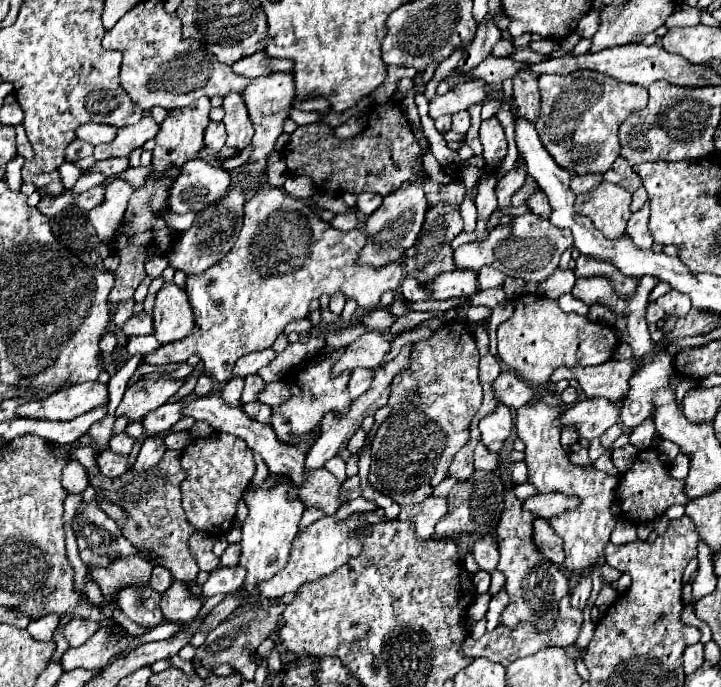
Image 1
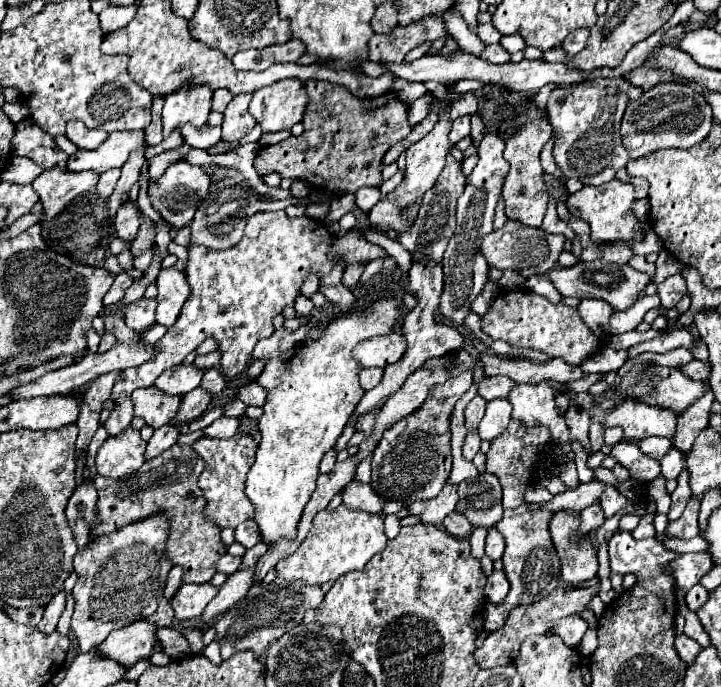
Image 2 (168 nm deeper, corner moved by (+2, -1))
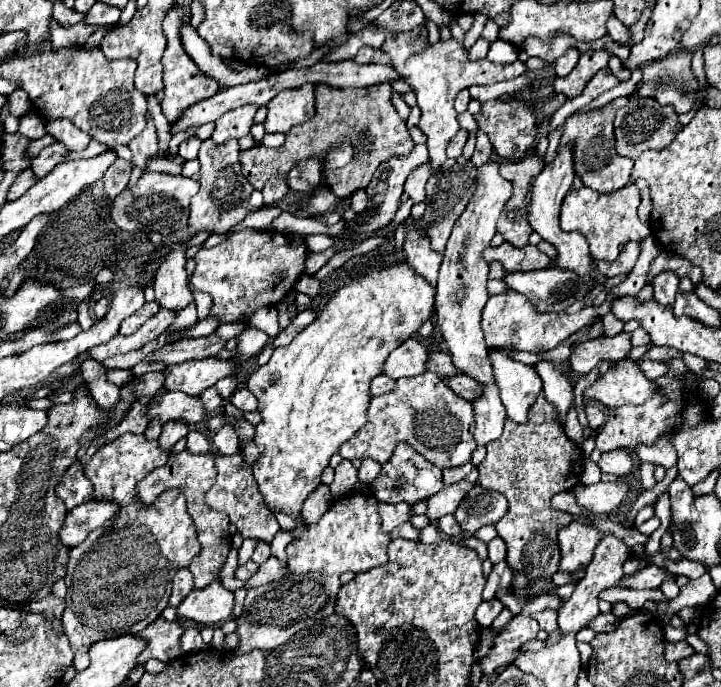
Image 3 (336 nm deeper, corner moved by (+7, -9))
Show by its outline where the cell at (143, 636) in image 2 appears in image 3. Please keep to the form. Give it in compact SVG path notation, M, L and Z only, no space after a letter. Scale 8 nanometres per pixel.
M157 619L157 623L151 623L149 627L145 627L145 631L141 631L141 639L147 641L145 649L139 653L135 667L141 667L147 659L159 659L159 661L173 661L181 655L179 649L179 637L185 631L185 627L181 625L181 621L165 621L165 619Z

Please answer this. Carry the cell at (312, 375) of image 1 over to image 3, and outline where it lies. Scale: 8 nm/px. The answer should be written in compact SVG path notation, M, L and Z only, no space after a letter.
M399 263L375 269L341 287L311 325L307 325L289 345L275 349L269 363L249 377L247 389L259 399L259 413L263 417L255 427L253 441L263 445L263 453L253 465L253 475L267 509L291 517L301 515L301 507L321 483L321 471L329 465L331 455L365 423L371 399L371 379L381 373L387 355L431 317L433 299L435 289L423 277L415 275L409 265Z

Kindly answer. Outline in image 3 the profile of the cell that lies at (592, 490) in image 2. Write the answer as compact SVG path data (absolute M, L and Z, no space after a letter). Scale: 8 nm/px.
M615 481L615 483L595 483L595 485L585 485L581 491L577 491L575 499L577 505L591 511L593 515L603 515L613 511L625 497L627 493L627 483L625 481Z

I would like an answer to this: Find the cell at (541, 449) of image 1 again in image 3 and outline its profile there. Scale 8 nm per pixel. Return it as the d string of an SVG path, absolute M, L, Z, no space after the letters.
M489 351L489 359L495 373L495 383L501 393L501 401L507 409L507 417L515 423L527 423L529 409L541 393L541 377L531 365L511 361L507 351Z

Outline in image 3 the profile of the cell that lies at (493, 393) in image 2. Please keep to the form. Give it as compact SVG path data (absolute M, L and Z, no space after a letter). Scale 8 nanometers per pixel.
M455 375L453 379L447 381L447 385L449 385L459 397L463 397L463 399L467 399L467 401L475 401L475 399L479 399L479 397L483 395L483 385L477 383L477 381L473 381L473 379L467 377L467 375Z

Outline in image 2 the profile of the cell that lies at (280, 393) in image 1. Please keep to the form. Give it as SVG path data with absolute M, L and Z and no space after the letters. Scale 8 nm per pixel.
M250 381L248 385L238 389L238 399L244 401L246 405L262 407L266 403L266 389L262 389L256 381Z

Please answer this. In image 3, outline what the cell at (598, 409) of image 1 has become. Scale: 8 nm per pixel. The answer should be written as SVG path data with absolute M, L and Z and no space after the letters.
M669 433L659 435L653 445L637 443L633 447L633 451L635 451L635 455L637 455L639 461L649 461L653 465L663 465L665 469L669 469L669 467L673 467L677 463L677 453L673 449Z

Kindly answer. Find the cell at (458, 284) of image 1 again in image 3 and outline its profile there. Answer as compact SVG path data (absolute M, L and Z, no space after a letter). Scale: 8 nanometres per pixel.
M407 219L405 223L409 227L409 233L407 233L407 239L405 239L405 245L403 245L405 259L417 275L421 275L423 279L427 279L435 287L437 271L439 271L443 257L437 255L437 251L431 249L429 239L425 239L425 235L415 227L413 219Z

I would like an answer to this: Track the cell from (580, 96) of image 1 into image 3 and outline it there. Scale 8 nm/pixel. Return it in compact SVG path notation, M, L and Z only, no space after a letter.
M617 97L609 101L603 107L589 109L583 113L573 113L565 121L565 129L559 141L559 147L573 147L573 165L575 165L575 175L583 181L585 187L591 187L599 193L613 193L629 181L629 173L633 167L633 161L627 157L617 155L615 151L615 135L613 135L613 119L619 107L625 107L629 103L627 97Z

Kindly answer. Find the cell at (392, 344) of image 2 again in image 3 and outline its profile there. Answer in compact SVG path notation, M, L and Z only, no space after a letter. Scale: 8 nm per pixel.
M411 337L405 343L401 343L395 351L391 351L383 365L383 373L389 375L391 379L419 375L425 371L427 355L429 355L427 345Z

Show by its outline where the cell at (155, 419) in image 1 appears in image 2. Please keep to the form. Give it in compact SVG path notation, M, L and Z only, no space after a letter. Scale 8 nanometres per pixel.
M196 387L194 391L190 391L190 393L182 399L180 411L178 411L178 415L176 415L174 421L186 423L186 421L194 421L194 419L202 417L202 415L206 413L210 401L212 401L212 395L210 395L206 389Z

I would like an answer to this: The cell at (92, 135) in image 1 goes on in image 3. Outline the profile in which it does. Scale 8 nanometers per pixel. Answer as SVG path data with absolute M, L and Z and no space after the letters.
M57 119L57 123L47 123L45 127L47 133L53 135L57 141L61 141L69 151L83 151L91 141L91 137L85 131L81 131L67 119Z

